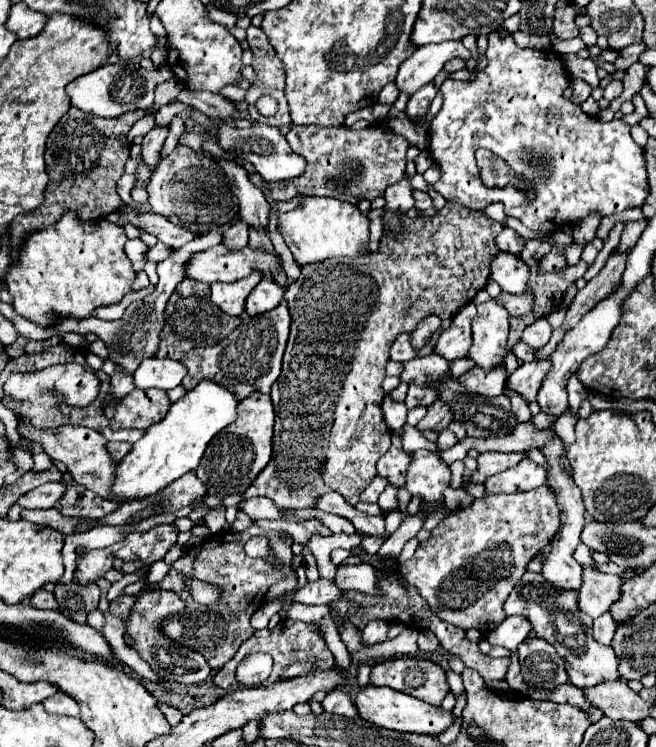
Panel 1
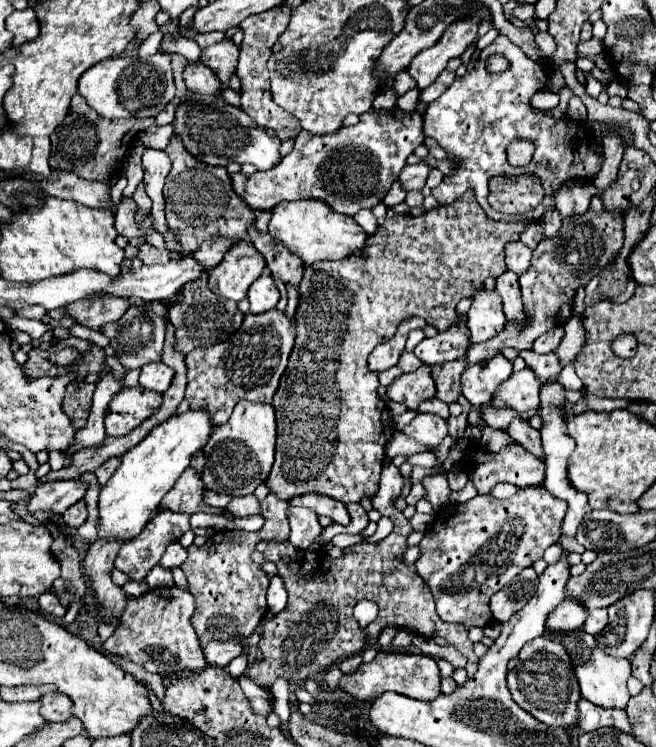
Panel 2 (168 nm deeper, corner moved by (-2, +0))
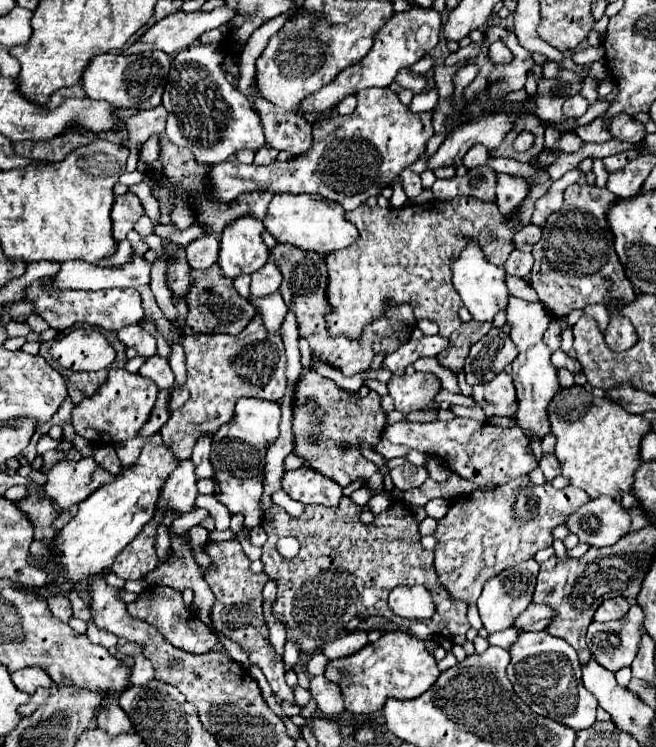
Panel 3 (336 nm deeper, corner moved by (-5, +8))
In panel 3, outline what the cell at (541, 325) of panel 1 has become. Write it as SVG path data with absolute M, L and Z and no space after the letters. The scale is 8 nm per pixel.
M552 320L548 330L544 332L544 344L550 348L550 350L558 350L560 348L560 334L562 334L562 326Z

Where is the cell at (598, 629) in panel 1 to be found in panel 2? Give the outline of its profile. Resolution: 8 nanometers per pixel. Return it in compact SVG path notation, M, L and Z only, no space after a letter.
M593 610L587 614L583 630L589 634L597 634L607 626L607 610Z

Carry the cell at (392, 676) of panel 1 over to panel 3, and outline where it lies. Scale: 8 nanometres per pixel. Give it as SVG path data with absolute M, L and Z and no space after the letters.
M388 630L380 640L364 646L360 652L332 660L326 666L326 678L334 680L344 694L344 706L352 714L374 714L384 706L390 696L416 698L424 694L440 676L436 658L428 652L426 644L402 630Z

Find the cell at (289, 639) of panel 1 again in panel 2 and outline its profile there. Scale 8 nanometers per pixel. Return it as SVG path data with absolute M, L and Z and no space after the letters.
M389 462L385 468L383 468L383 472L381 472L381 484L379 484L379 490L377 490L377 494L375 494L375 498L373 498L373 506L383 514L383 516L387 516L387 518L391 518L393 520L393 524L395 524L395 530L385 538L385 540L381 540L381 542L377 542L377 544L367 544L367 542L359 542L359 544L355 544L353 548L349 548L349 550L343 550L343 556L339 556L339 558L331 558L329 554L325 554L325 552L309 552L309 550L299 550L299 548L295 548L291 542L277 542L277 540L271 540L269 544L267 544L267 548L265 548L265 558L267 560L271 560L271 558L277 558L277 556L281 556L279 558L279 562L275 562L277 564L277 574L279 574L279 578L285 582L285 588L287 588L287 594L289 594L289 600L287 600L287 606L285 606L285 610L283 612L279 612L279 614L275 614L275 618L271 620L271 622L267 622L265 624L265 636L263 636L263 640L261 640L261 650L265 652L265 660L261 662L261 664L253 664L251 668L247 668L247 672L245 672L245 676L247 678L251 678L257 686L267 686L267 688L271 688L273 686L273 682L275 682L275 678L279 678L279 676L283 676L283 678L287 678L289 680L289 684L299 684L301 680L305 680L305 678L301 678L301 676L291 676L291 674L299 674L299 672L305 672L305 666L319 666L319 670L327 670L331 664L335 664L337 660L343 660L345 656L353 656L353 654L359 654L365 646L367 646L367 636L365 636L365 630L361 630L359 628L359 624L357 624L357 620L355 620L355 616L353 616L353 606L359 602L359 600L371 600L371 602L375 602L377 606L379 606L379 616L377 616L377 620L375 620L375 624L371 624L369 628L367 628L367 632L369 632L369 636L377 636L377 634L371 634L371 628L373 626L377 626L377 628L383 628L383 626L397 626L397 628L405 628L405 630L409 630L409 632L413 632L413 634L421 634L421 636L427 636L427 638L435 638L435 636L443 636L445 640L447 640L447 644L449 646L453 646L453 648L457 648L463 656L467 656L467 660L471 660L471 662L477 662L479 658L475 656L475 652L473 652L473 642L467 638L467 628L463 626L463 624L447 624L447 622L443 622L439 616L437 616L437 612L435 612L435 602L433 602L433 596L431 596L431 592L429 592L429 588L427 588L427 584L425 584L425 580L423 578L419 578L417 576L417 572L415 572L415 566L411 566L411 564L405 564L403 562L403 554L405 554L405 550L407 550L407 536L413 532L413 528L411 528L411 524L409 524L409 520L401 514L401 512L395 512L395 508L393 508L393 500L401 494L401 486L403 486L403 476L399 474L399 470Z

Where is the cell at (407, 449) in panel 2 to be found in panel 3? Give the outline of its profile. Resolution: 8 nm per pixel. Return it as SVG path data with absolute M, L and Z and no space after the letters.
M454 418L450 422L428 422L418 424L410 420L396 422L386 428L384 436L392 444L404 444L408 448L416 448L430 456L440 456L452 472L458 476L476 482L478 486L486 484L506 484L512 478L530 474L538 468L538 460L530 450L528 438L522 434L520 428L498 428L488 422L476 422L468 418Z

